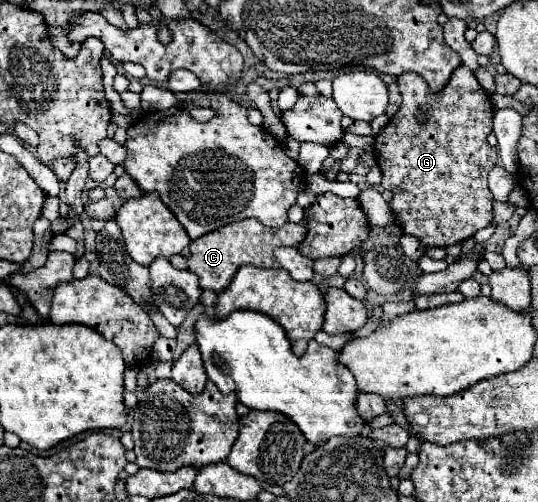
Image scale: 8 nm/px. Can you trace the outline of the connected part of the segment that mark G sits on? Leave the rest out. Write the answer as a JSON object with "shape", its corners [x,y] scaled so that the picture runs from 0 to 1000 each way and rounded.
{"shape":[[[864,129],[846,137],[820,181],[801,181],[775,145],[742,149],[738,169],[749,205],[693,285],[712,341],[708,373],[730,380],[723,416],[749,464],[775,472],[786,492],[861,484],[916,436],[905,341],[928,309],[905,285],[916,237],[913,197]]]}

